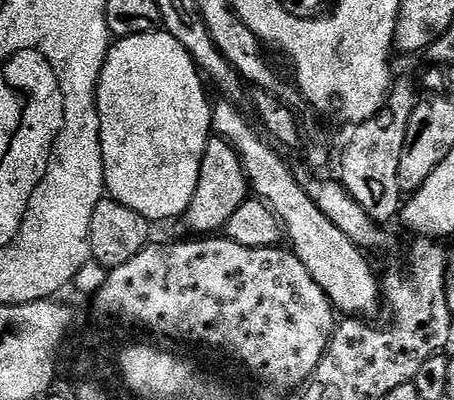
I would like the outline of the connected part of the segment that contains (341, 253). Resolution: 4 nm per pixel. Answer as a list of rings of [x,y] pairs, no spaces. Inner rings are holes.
[[[217,100],[212,103],[212,107],[212,133],[233,145],[245,169],[252,193],[275,212],[287,242],[289,238],[288,245],[299,256],[307,272],[311,272],[311,278],[319,284],[319,288],[323,288],[334,311],[341,313],[342,310],[345,316],[373,316],[369,314],[375,313],[380,306],[382,309],[383,286],[379,274],[369,267],[365,259],[368,258],[366,251],[347,240],[347,235],[339,232],[339,228],[335,228],[335,224],[331,224],[331,220],[327,220],[319,208],[315,208],[315,200],[307,196],[301,186],[301,178],[293,175],[288,164],[281,159],[282,151],[272,141],[266,140],[256,125],[253,127],[241,115],[240,105],[228,100]]]

